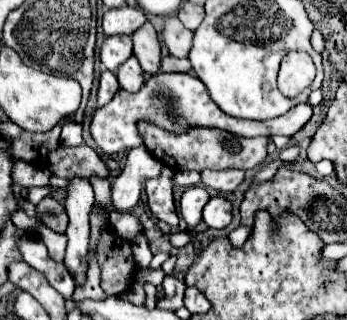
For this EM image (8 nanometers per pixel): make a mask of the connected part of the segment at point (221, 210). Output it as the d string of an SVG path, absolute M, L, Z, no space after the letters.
M215 195L209 199L209 203L203 209L203 221L211 229L223 229L231 223L233 219L233 205L229 199Z

